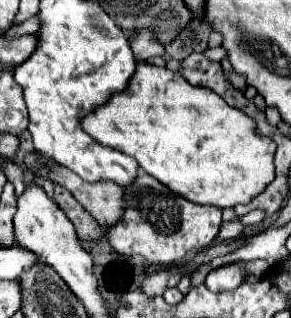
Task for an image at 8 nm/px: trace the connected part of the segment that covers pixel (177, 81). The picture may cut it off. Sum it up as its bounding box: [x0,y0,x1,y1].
[81,62,275,210]

